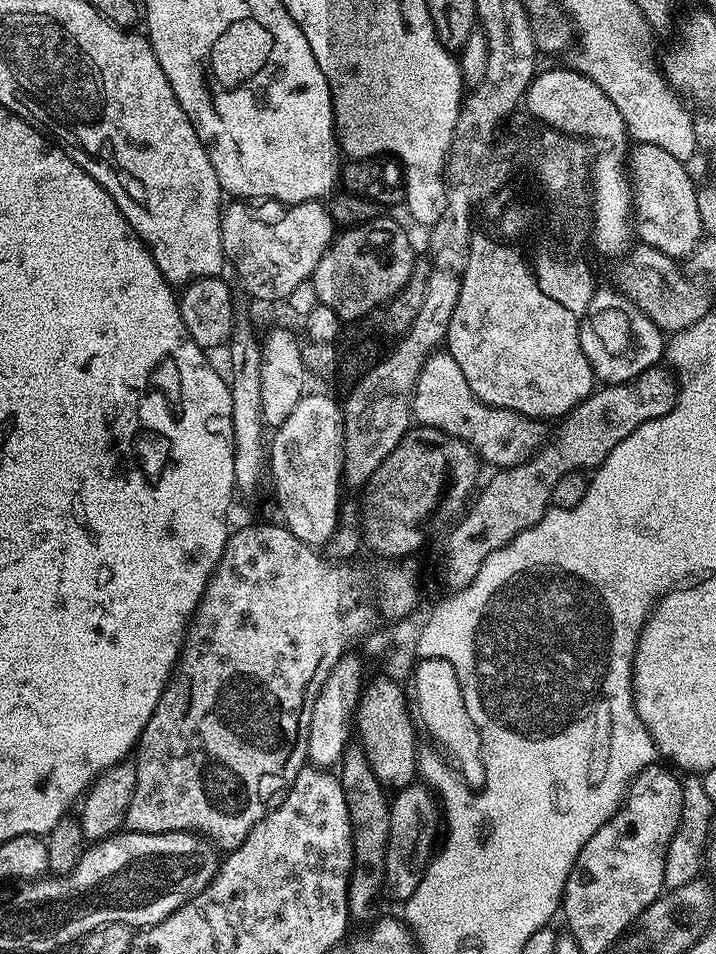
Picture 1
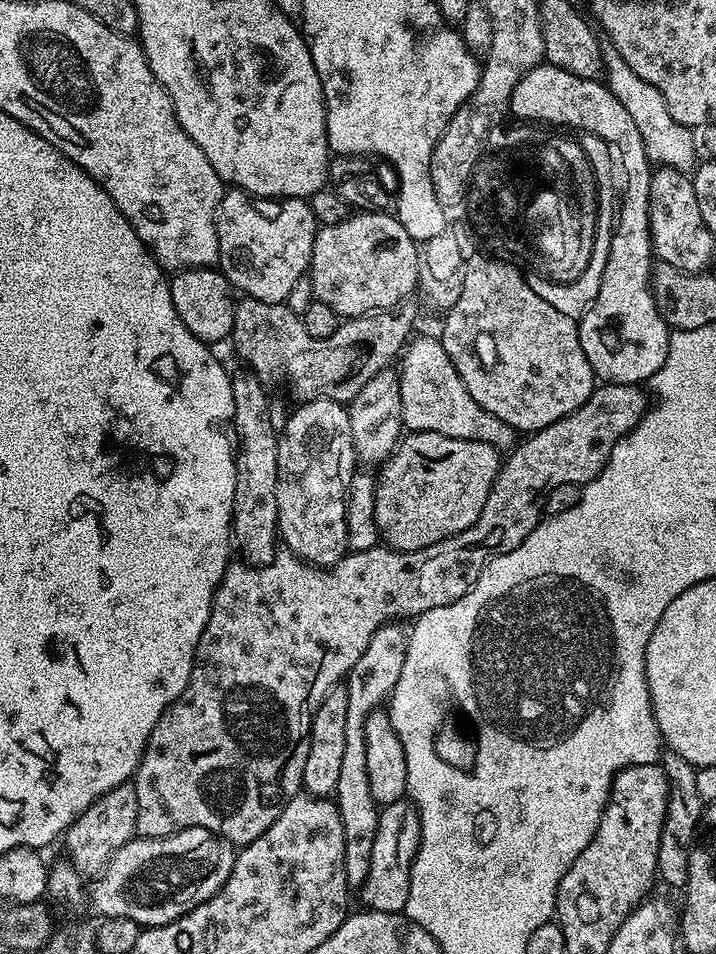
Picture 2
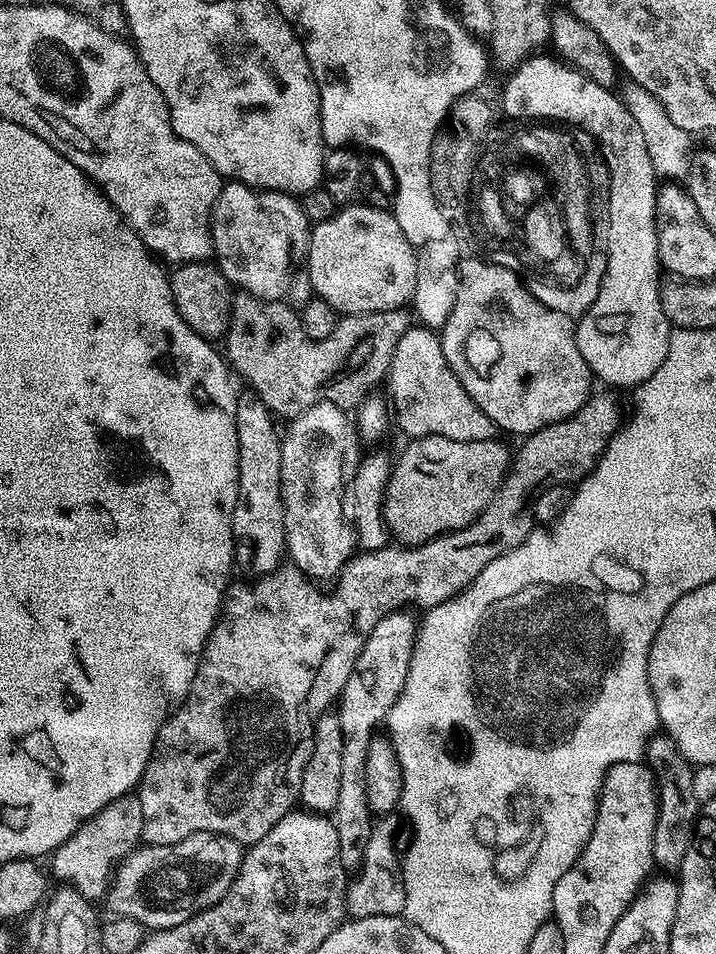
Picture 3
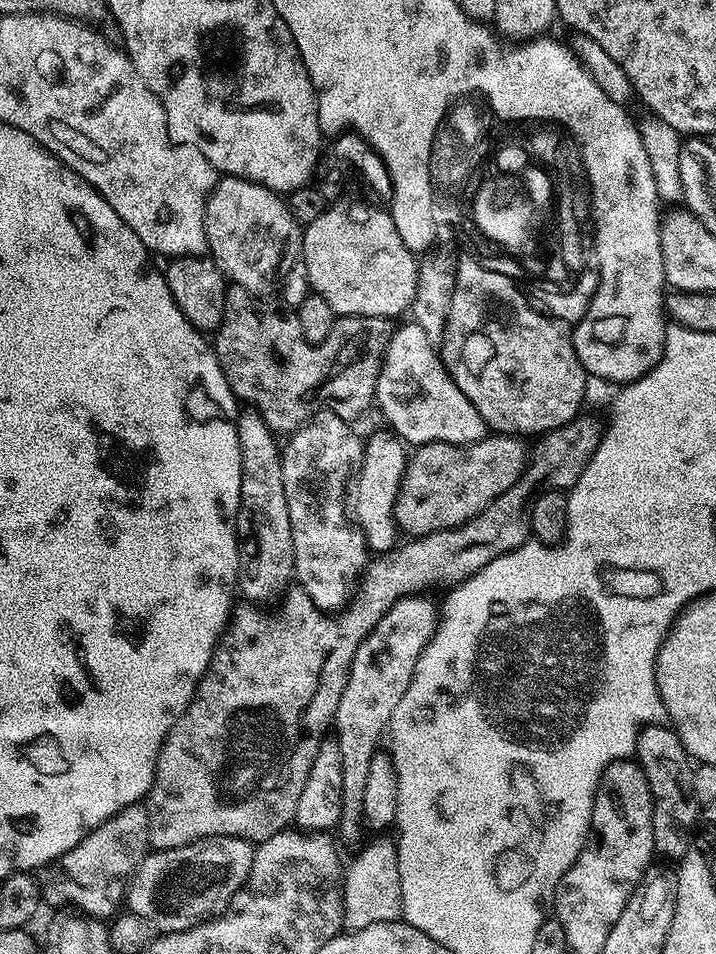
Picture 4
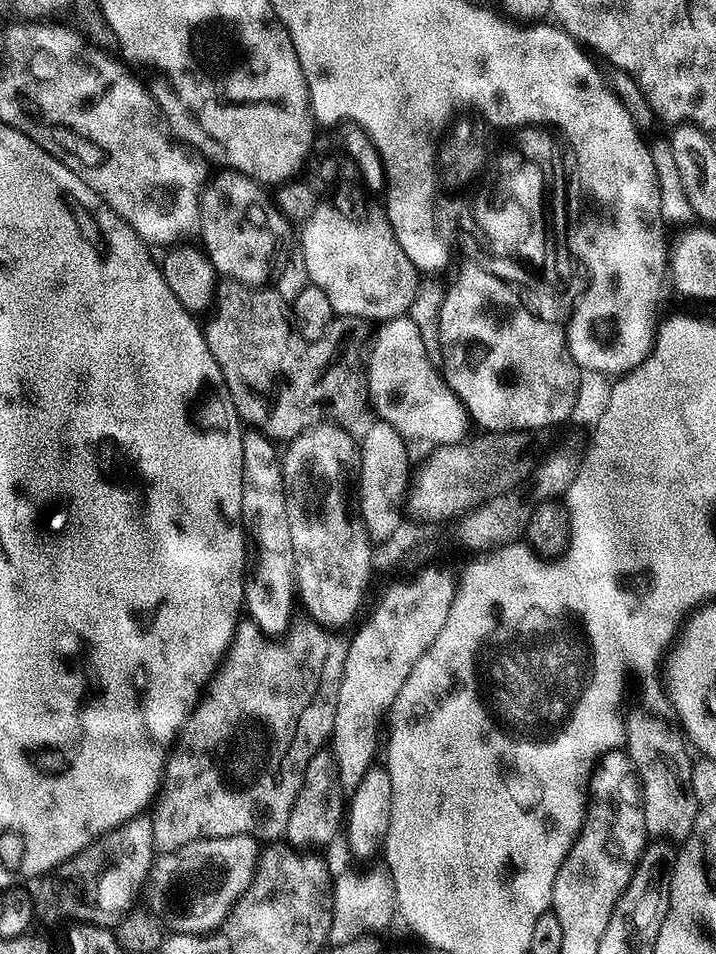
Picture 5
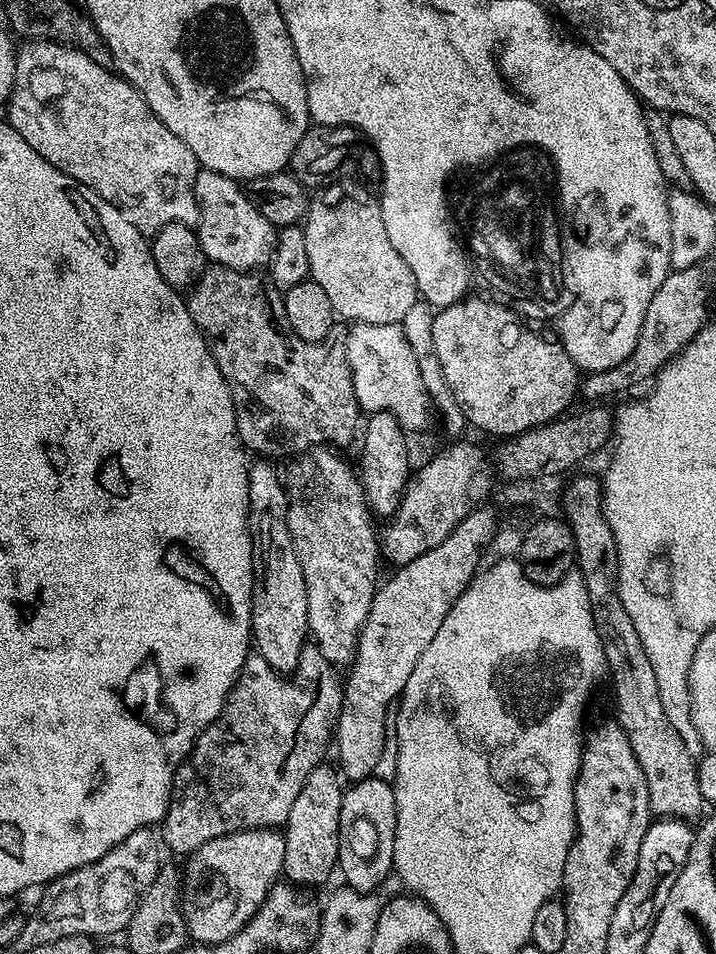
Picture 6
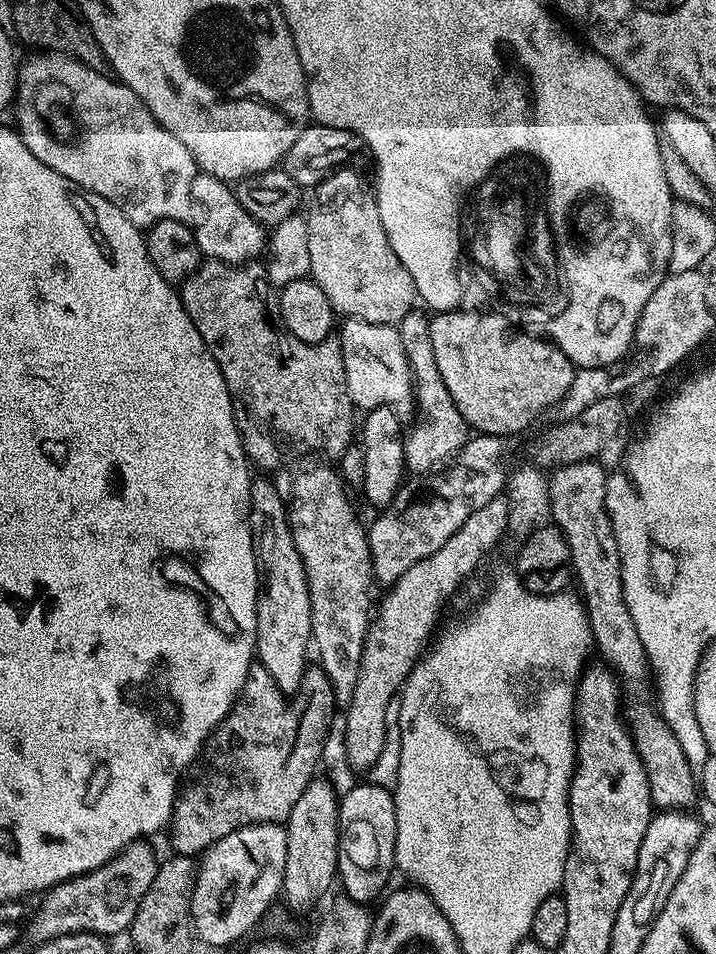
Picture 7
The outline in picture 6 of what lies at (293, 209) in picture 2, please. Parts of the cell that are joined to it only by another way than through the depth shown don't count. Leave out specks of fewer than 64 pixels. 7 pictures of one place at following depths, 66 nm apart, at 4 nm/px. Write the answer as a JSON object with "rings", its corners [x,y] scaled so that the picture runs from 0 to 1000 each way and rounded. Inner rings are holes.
{"rings":[[[279,178],[274,181],[274,212],[279,215],[279,229],[277,232],[277,246],[279,257],[286,269],[297,278],[310,281],[330,281],[334,285],[348,283],[363,283],[363,280],[378,274],[380,267],[385,264],[385,253],[388,240],[362,222],[358,214],[352,211],[345,200],[331,190],[303,180]]]}

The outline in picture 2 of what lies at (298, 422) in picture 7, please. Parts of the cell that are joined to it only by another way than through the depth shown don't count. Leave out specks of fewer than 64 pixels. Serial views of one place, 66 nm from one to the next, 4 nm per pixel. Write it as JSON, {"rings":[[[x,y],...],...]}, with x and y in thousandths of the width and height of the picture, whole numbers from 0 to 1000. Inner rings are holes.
{"rings":[[[341,312],[331,318],[327,329],[327,342],[321,361],[330,364],[330,369],[341,373],[339,379],[351,389],[362,394],[363,398],[397,398],[413,410],[415,420],[437,419],[441,416],[464,418],[476,421],[489,421],[528,392],[534,387],[543,385],[560,372],[561,366],[571,360],[577,351],[575,343],[581,340],[580,313],[571,312],[561,319],[554,319],[550,325],[515,327],[513,331],[482,334],[454,356],[440,356],[425,350],[423,334],[415,328],[402,324],[401,318],[378,319],[365,314]]]}

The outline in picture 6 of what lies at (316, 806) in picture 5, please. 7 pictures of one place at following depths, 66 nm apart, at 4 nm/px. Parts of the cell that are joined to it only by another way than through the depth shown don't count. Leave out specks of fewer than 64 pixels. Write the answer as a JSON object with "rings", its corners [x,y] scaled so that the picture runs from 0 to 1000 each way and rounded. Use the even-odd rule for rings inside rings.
{"rings":[[[453,799],[443,801],[433,816],[427,816],[422,832],[416,832],[416,836],[411,836],[411,845],[405,845],[405,857],[395,869],[395,917],[413,929],[453,927],[458,917],[472,910],[472,870],[482,827],[475,826],[476,814],[471,806],[457,805],[455,802]]]}

